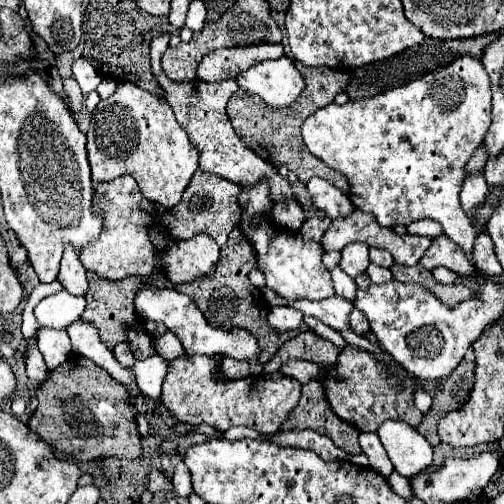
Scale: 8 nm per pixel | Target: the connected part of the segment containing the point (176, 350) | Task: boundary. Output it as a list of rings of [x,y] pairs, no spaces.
[[[167,331],[167,333],[161,335],[159,341],[157,341],[157,353],[159,353],[163,359],[171,361],[171,359],[177,359],[177,357],[185,355],[185,349],[183,349],[181,341],[177,339],[177,335],[171,333],[171,331]]]

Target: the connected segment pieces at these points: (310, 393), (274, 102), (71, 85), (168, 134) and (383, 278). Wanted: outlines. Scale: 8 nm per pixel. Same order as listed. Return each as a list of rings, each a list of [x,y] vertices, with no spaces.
[[[309,381],[307,385],[303,385],[299,405],[293,409],[289,419],[283,421],[281,425],[281,431],[287,431],[287,429],[313,429],[321,435],[327,435],[345,453],[351,453],[351,455],[361,453],[361,447],[357,443],[359,431],[349,423],[341,421],[331,411],[319,381]]]
[[[287,59],[261,61],[237,75],[237,83],[247,93],[259,95],[271,107],[287,107],[301,95],[305,81],[295,65]]]
[[[73,77],[65,79],[63,81],[63,89],[65,89],[65,95],[69,99],[69,107],[73,113],[79,113],[79,85]]]
[[[121,83],[109,99],[95,107],[87,131],[87,153],[93,183],[113,181],[129,173],[147,199],[157,201],[167,209],[181,201],[189,179],[199,167],[197,147],[175,119],[173,109],[133,83]]]
[[[369,263],[369,267],[367,267],[367,275],[369,275],[369,279],[373,283],[387,283],[387,281],[393,279],[393,275],[391,275],[389,269],[379,267],[379,265],[373,265],[373,263]]]

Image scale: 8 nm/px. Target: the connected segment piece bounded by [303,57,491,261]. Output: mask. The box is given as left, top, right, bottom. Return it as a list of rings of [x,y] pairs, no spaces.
[[[457,57],[449,67],[425,73],[413,81],[381,93],[381,97],[367,97],[347,101],[345,105],[327,105],[315,111],[303,123],[303,141],[307,149],[325,161],[331,169],[345,175],[349,183],[351,203],[367,213],[373,213],[383,227],[409,225],[419,219],[435,219],[453,243],[457,243],[471,259],[475,231],[469,217],[459,205],[459,193],[465,179],[465,165],[473,151],[483,143],[491,123],[491,83],[481,61],[475,57]]]

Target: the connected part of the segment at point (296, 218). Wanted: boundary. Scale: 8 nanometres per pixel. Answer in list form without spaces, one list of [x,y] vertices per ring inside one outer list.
[[[295,201],[275,203],[271,215],[273,215],[275,223],[285,227],[285,229],[291,229],[291,231],[299,231],[301,229],[301,207]]]

